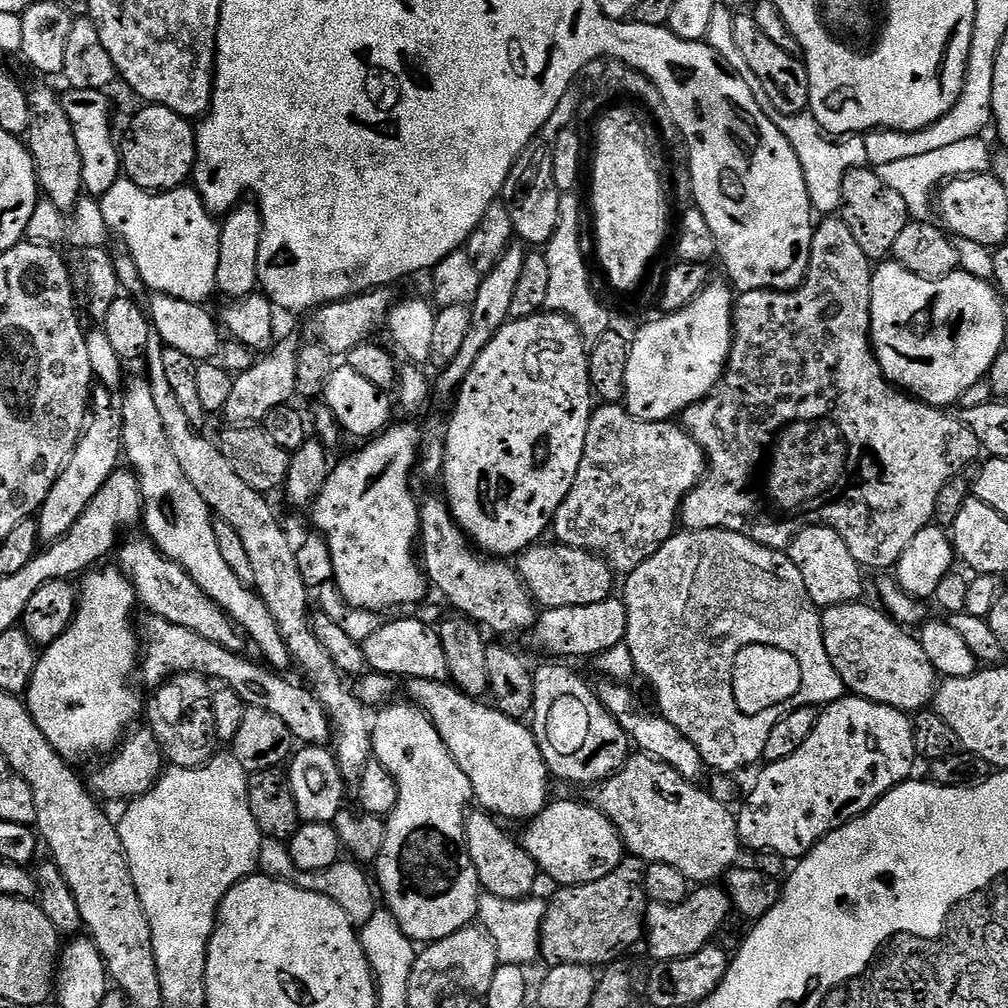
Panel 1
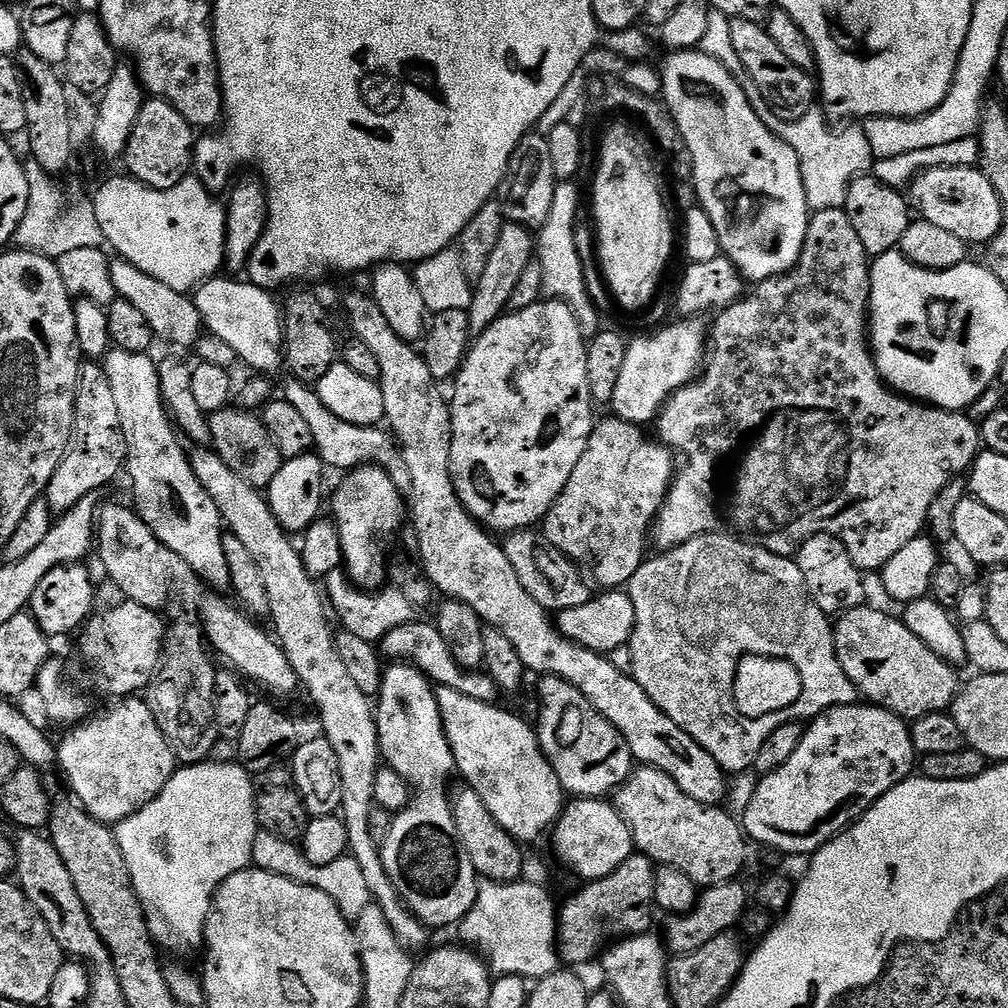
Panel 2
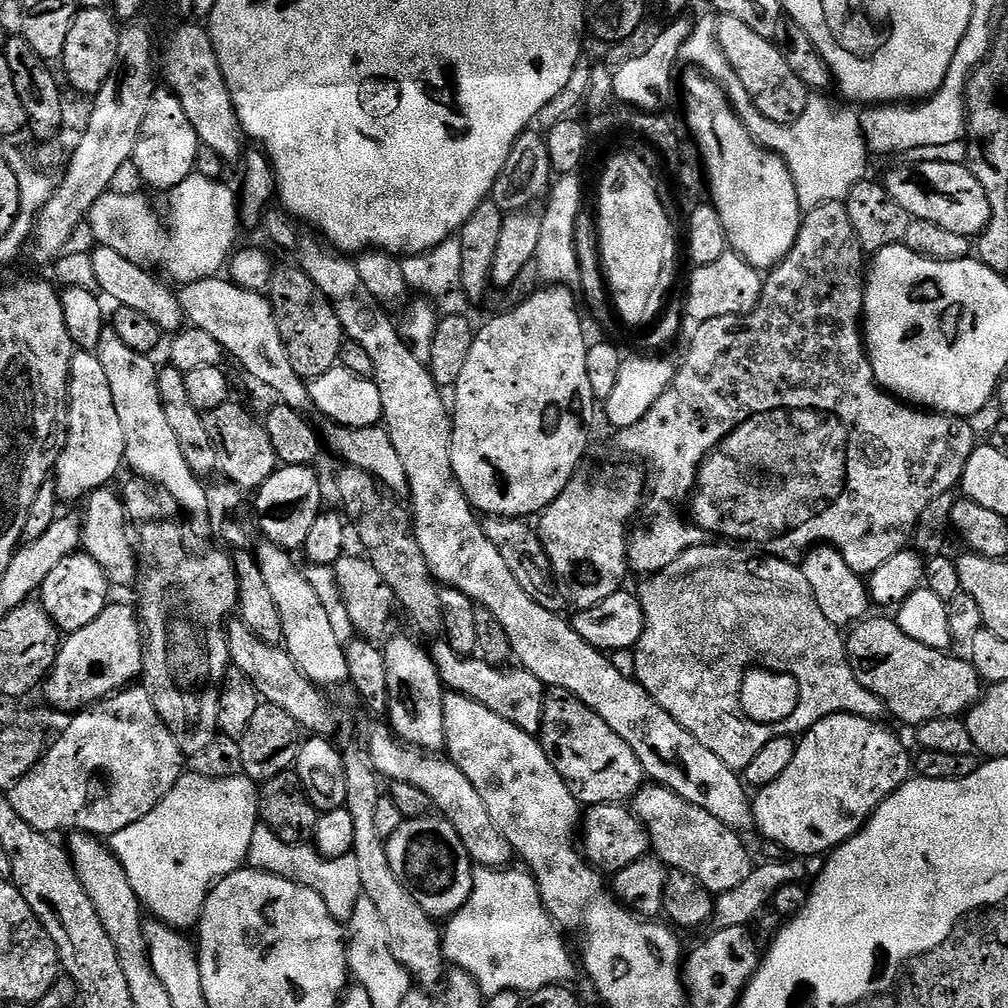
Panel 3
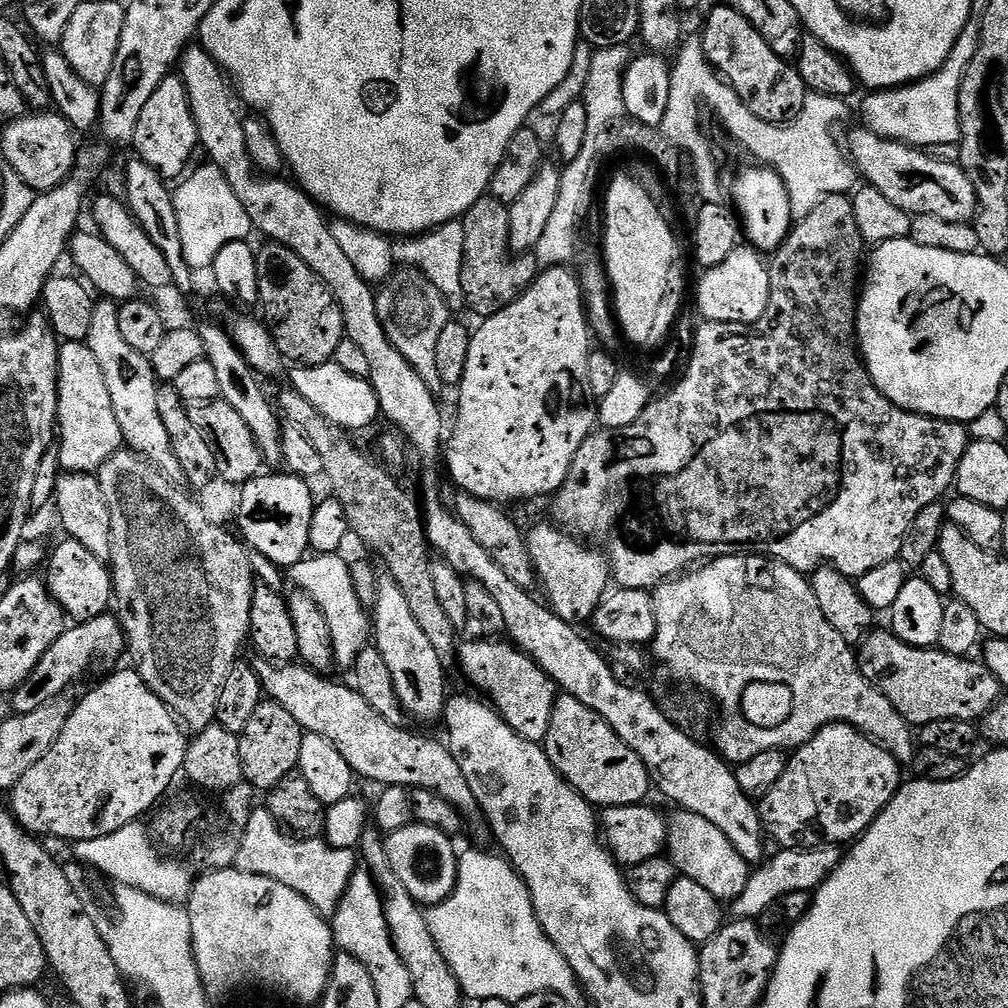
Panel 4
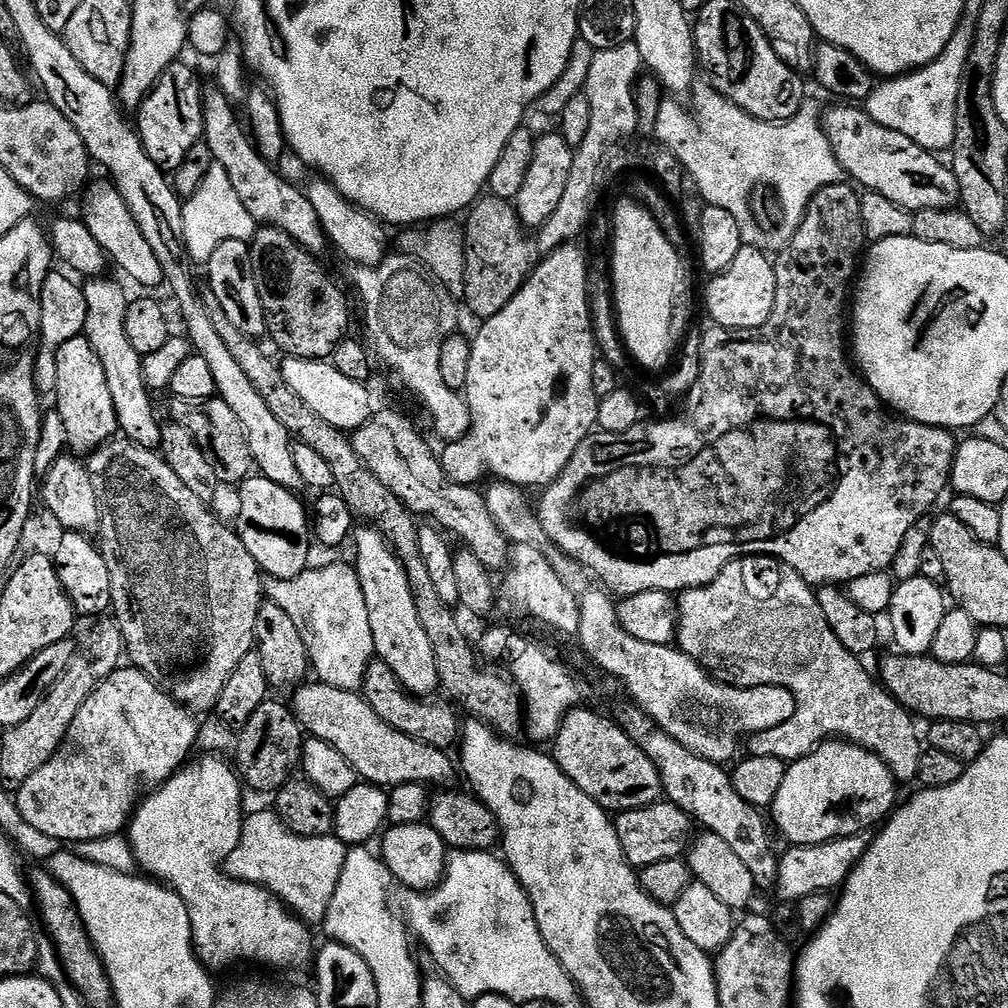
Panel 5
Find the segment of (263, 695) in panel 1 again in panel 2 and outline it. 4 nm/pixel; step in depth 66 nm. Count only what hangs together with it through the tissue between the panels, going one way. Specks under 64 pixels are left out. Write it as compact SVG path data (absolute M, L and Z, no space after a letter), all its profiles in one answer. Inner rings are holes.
M125 599L124 604L116 604L109 612L93 615L82 629L80 656L92 675L92 684L104 696L112 698L132 698L143 693L157 679L162 663L162 649L166 644L166 624L163 624L161 613L155 608L147 608L138 602Z

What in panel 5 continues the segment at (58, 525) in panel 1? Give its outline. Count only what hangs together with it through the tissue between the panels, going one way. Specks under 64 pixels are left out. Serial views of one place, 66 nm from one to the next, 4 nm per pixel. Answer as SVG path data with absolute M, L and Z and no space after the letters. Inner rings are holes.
M83 335L70 338L57 350L56 367L58 382L54 393L54 411L66 424L68 448L76 454L91 454L113 439L120 426L114 410L114 398L110 398L106 370L102 370L102 362L98 354L94 354L94 346L90 346Z

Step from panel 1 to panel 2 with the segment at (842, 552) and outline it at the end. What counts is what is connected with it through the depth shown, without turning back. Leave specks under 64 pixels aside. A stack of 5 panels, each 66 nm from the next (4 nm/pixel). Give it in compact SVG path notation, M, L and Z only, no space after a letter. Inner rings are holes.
M818 534L801 544L795 554L798 570L802 570L802 578L806 582L806 590L810 598L829 618L838 618L844 612L865 607L868 588L864 585L865 573L850 558L846 546L838 537L830 534Z

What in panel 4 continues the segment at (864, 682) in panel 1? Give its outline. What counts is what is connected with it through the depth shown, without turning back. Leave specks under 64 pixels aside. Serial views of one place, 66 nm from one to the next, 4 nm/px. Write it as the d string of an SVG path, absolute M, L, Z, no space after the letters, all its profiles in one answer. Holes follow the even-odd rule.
M873 630L864 637L858 648L858 663L862 674L886 698L890 698L890 706L906 718L913 726L923 726L930 722L938 722L942 718L955 720L983 721L993 707L1000 701L1002 689L998 678L990 674L990 670L979 659L968 656L952 656L949 652L940 651L939 647L919 648L910 646L897 638L891 630Z

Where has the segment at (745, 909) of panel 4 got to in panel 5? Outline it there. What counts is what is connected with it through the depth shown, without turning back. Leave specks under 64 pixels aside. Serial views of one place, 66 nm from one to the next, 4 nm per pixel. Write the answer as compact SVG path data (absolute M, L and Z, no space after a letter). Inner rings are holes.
M867 835L847 836L846 838L838 838L837 840L827 840L825 844L802 844L799 846L789 847L788 853L781 855L777 863L777 874L774 885L774 892L777 892L784 900L792 900L798 902L807 896L813 896L819 892L831 893L832 888L839 889L847 880L848 876L854 870L854 866L866 854L870 843Z

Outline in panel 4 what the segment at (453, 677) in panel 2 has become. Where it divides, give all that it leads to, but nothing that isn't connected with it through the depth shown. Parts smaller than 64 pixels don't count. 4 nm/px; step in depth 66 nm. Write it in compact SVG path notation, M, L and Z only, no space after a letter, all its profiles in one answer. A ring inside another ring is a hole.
M479 638L459 645L458 668L477 688L481 697L487 698L508 725L526 742L543 745L550 730L550 714L558 695L556 683L542 670L542 666L527 656L515 644L504 638Z

